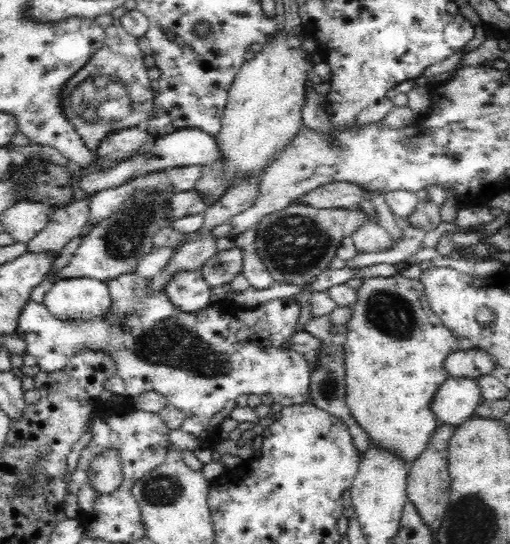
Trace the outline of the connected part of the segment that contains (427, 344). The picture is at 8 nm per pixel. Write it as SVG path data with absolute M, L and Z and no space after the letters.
M397 274L391 277L363 278L357 289L357 302L351 304L344 350L346 356L346 406L361 425L370 445L390 450L411 465L427 447L439 423L430 405L437 390L450 377L444 368L449 354L460 349L459 339L439 320L429 306L424 284Z

